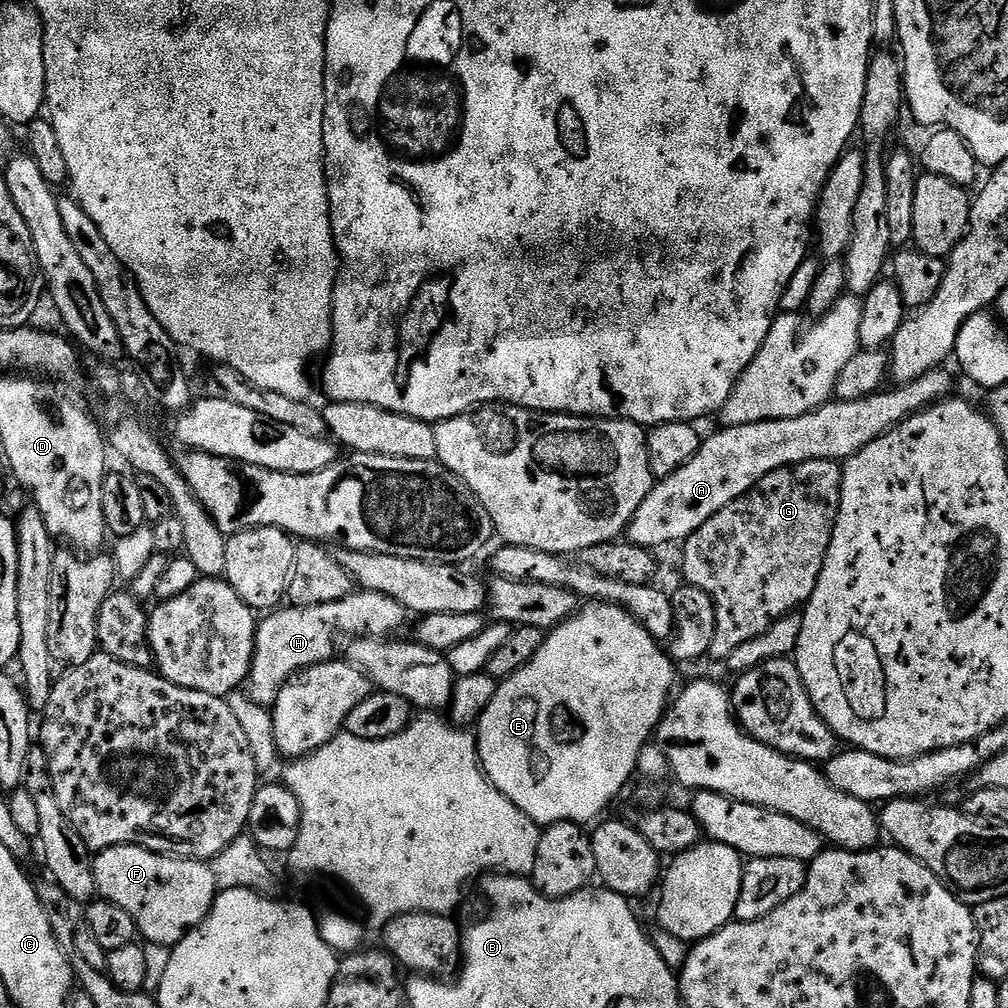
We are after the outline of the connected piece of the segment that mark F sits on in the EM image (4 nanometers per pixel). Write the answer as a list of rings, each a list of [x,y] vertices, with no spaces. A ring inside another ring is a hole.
[[[123,844],[117,848],[106,848],[93,859],[96,891],[103,899],[122,906],[130,918],[134,918],[136,931],[147,943],[175,946],[190,930],[194,930],[206,918],[216,901],[218,889],[214,874],[203,860],[182,860],[179,856],[166,856],[152,852],[149,848],[135,848]]]

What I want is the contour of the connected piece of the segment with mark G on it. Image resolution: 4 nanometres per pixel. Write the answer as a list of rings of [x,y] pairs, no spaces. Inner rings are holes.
[[[835,460],[798,462],[794,466],[774,470],[774,474],[766,474],[766,478],[762,478],[762,482],[758,482],[753,488],[746,490],[746,494],[742,494],[742,498],[734,498],[734,502],[730,502],[730,506],[722,506],[722,510],[718,510],[718,514],[714,514],[714,518],[702,522],[702,526],[698,526],[698,530],[694,530],[694,534],[690,534],[688,539],[683,541],[684,553],[680,556],[680,572],[684,575],[683,583],[694,586],[698,590],[706,590],[706,594],[710,594],[710,598],[716,604],[714,642],[710,642],[708,651],[708,656],[711,659],[726,662],[730,658],[730,654],[734,654],[734,650],[738,650],[738,646],[742,646],[742,642],[750,642],[750,638],[758,638],[758,634],[766,634],[766,630],[770,630],[770,626],[774,626],[774,622],[778,622],[778,618],[803,609],[807,604],[810,594],[814,594],[814,586],[818,586],[818,574],[822,574],[822,566],[826,562],[826,554],[830,550],[830,542],[834,538],[834,526],[838,522],[838,510],[842,502],[843,477],[844,469]]]

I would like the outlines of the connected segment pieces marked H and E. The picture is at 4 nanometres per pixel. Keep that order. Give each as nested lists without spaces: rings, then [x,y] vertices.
[[[363,590],[353,591],[352,595],[338,602],[322,606],[287,607],[281,607],[265,615],[268,617],[265,620],[261,619],[256,629],[256,653],[253,655],[251,675],[246,681],[246,688],[253,702],[265,706],[276,703],[278,694],[284,689],[288,679],[296,675],[300,669],[324,664],[337,655],[336,632],[344,636],[343,638],[357,636],[392,638],[410,619],[408,609],[394,602],[394,598]]]
[[[589,603],[581,607],[571,620],[562,622],[557,628],[551,629],[545,635],[542,646],[538,646],[538,654],[534,654],[534,658],[530,658],[530,662],[526,662],[522,670],[510,674],[505,680],[497,683],[494,698],[488,703],[486,710],[475,725],[474,735],[476,749],[480,755],[480,765],[484,767],[490,783],[499,792],[506,794],[506,798],[510,798],[510,802],[514,802],[514,806],[518,806],[518,810],[522,810],[522,814],[526,814],[535,824],[547,826],[558,822],[570,822],[588,826],[599,821],[605,815],[603,812],[611,806],[612,799],[627,786],[628,779],[634,776],[637,771],[636,763],[639,760],[639,752],[650,744],[656,727],[660,724],[660,719],[668,711],[669,703],[677,691],[677,665],[671,655],[665,649],[663,652],[660,648],[663,648],[661,641],[654,639],[625,608],[618,604]]]

